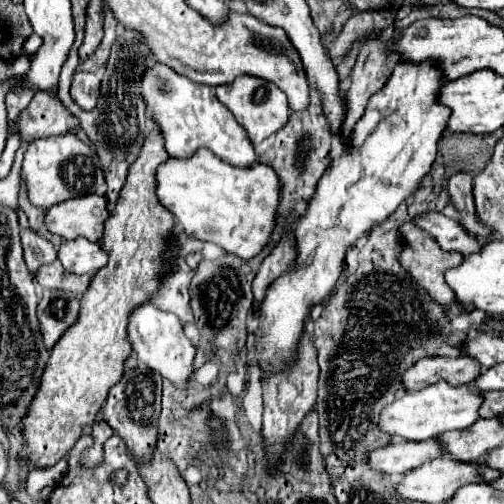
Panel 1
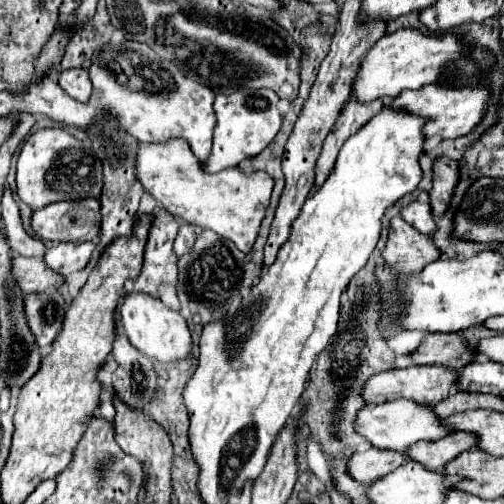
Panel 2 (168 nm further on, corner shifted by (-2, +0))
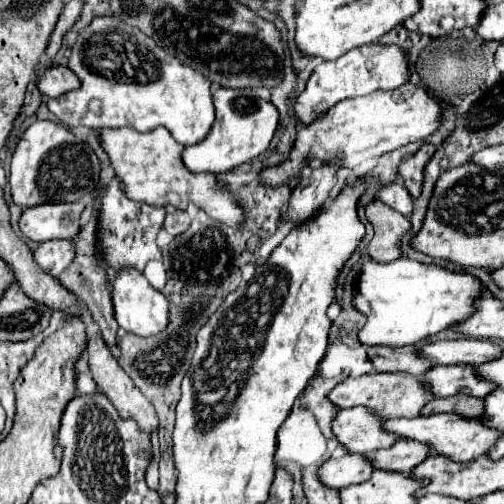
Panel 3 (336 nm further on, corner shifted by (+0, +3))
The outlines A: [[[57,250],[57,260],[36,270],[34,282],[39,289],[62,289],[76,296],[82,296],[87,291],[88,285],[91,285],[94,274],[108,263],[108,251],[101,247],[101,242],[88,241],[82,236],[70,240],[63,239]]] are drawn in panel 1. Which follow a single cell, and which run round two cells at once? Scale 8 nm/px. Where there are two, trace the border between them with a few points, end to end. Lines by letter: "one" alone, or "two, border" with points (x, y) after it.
A: two, border (57, 259), (70, 272), (93, 274)

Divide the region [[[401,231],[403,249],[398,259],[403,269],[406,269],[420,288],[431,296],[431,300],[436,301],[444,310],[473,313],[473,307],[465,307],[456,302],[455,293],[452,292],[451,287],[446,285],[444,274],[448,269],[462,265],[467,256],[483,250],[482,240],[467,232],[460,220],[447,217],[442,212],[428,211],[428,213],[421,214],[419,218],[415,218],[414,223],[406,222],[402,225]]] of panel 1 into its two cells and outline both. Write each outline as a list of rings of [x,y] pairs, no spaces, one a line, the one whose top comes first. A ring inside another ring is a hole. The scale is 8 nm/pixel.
[[[442,212],[421,214],[415,218],[414,224],[434,237],[445,251],[459,251],[465,258],[483,250],[484,243],[476,235],[467,232],[460,220],[447,217]]]
[[[406,222],[401,226],[403,249],[400,255],[398,255],[399,264],[406,269],[407,272],[416,283],[420,285],[422,290],[425,290],[430,296],[431,300],[436,301],[444,310],[458,311],[460,313],[473,313],[473,307],[465,307],[462,304],[456,302],[455,293],[452,292],[451,287],[446,285],[444,278],[445,272],[448,269],[453,269],[455,266],[462,265],[463,260],[466,260],[465,256],[459,251],[445,251],[434,237],[424,232],[424,229],[416,227],[414,223]]]

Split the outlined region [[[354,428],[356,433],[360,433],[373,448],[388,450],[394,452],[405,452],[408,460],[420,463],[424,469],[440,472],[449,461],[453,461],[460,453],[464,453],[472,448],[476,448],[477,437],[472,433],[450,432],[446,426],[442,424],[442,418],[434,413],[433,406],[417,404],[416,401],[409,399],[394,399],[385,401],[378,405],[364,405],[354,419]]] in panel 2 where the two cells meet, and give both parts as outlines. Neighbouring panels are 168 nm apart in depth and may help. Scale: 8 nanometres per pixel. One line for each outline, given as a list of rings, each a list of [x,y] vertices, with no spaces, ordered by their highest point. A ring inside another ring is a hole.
[[[394,399],[378,405],[364,405],[354,419],[356,433],[360,433],[373,448],[394,452],[405,452],[418,441],[436,441],[449,430],[442,424],[442,418],[434,413],[433,406],[417,404],[409,399]]]
[[[449,432],[436,441],[418,441],[405,451],[408,460],[420,463],[424,469],[440,472],[460,453],[476,448],[477,437],[472,433]]]

